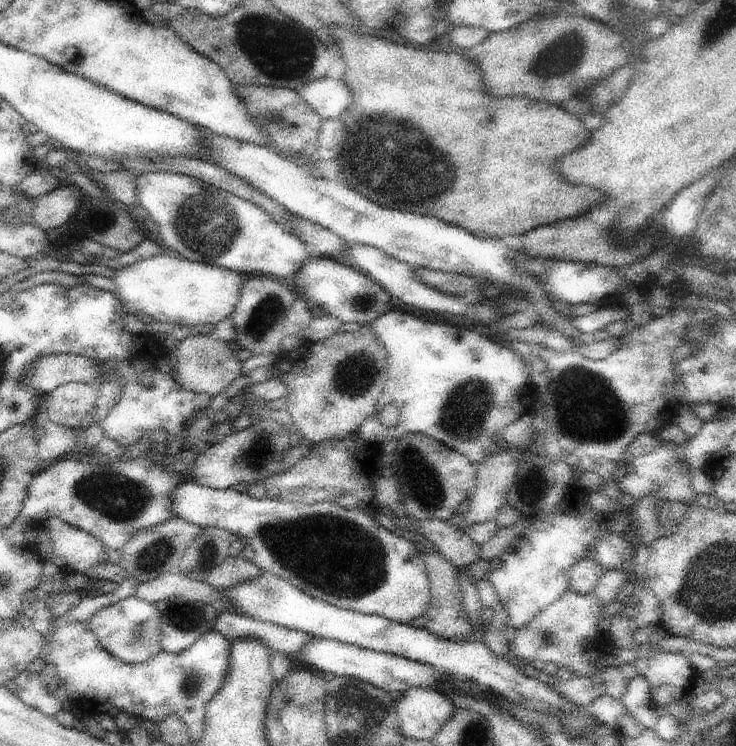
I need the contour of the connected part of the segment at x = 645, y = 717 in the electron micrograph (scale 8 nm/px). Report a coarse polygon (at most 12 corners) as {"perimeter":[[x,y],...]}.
{"perimeter":[[645,676],[629,682],[621,701],[646,729],[660,716]]}

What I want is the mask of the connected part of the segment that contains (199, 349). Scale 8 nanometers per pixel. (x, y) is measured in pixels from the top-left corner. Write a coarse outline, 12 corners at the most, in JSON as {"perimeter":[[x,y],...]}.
{"perimeter":[[216,334],[191,335],[172,353],[177,384],[224,393],[242,375],[242,355]]}

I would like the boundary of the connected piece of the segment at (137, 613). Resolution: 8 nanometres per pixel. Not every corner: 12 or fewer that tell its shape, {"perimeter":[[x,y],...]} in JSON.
{"perimeter":[[136,596],[91,617],[97,643],[124,663],[164,651],[158,608]]}

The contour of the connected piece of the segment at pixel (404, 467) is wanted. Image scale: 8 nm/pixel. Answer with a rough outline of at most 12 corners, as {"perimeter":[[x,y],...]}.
{"perimeter":[[426,434],[396,446],[402,507],[448,521],[477,466]]}

